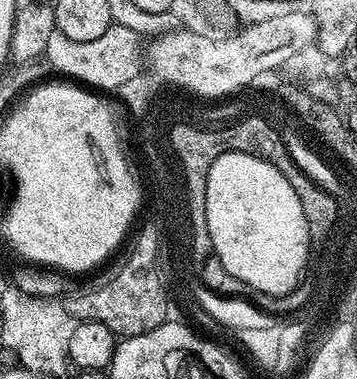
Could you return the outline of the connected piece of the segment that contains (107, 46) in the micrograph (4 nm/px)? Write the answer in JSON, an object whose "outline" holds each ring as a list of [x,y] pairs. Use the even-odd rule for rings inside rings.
{"outline":[[[112,24],[109,29],[101,36],[97,36],[97,40],[85,40],[78,42],[77,40],[69,40],[69,36],[56,32],[51,35],[47,50],[45,53],[45,62],[48,67],[50,65],[56,70],[56,75],[66,76],[68,79],[74,80],[78,74],[84,77],[82,85],[91,88],[94,82],[100,82],[102,87],[106,85],[114,85],[118,87],[125,78],[130,77],[133,72],[135,63],[135,46],[141,41],[140,35],[134,30]]]}

